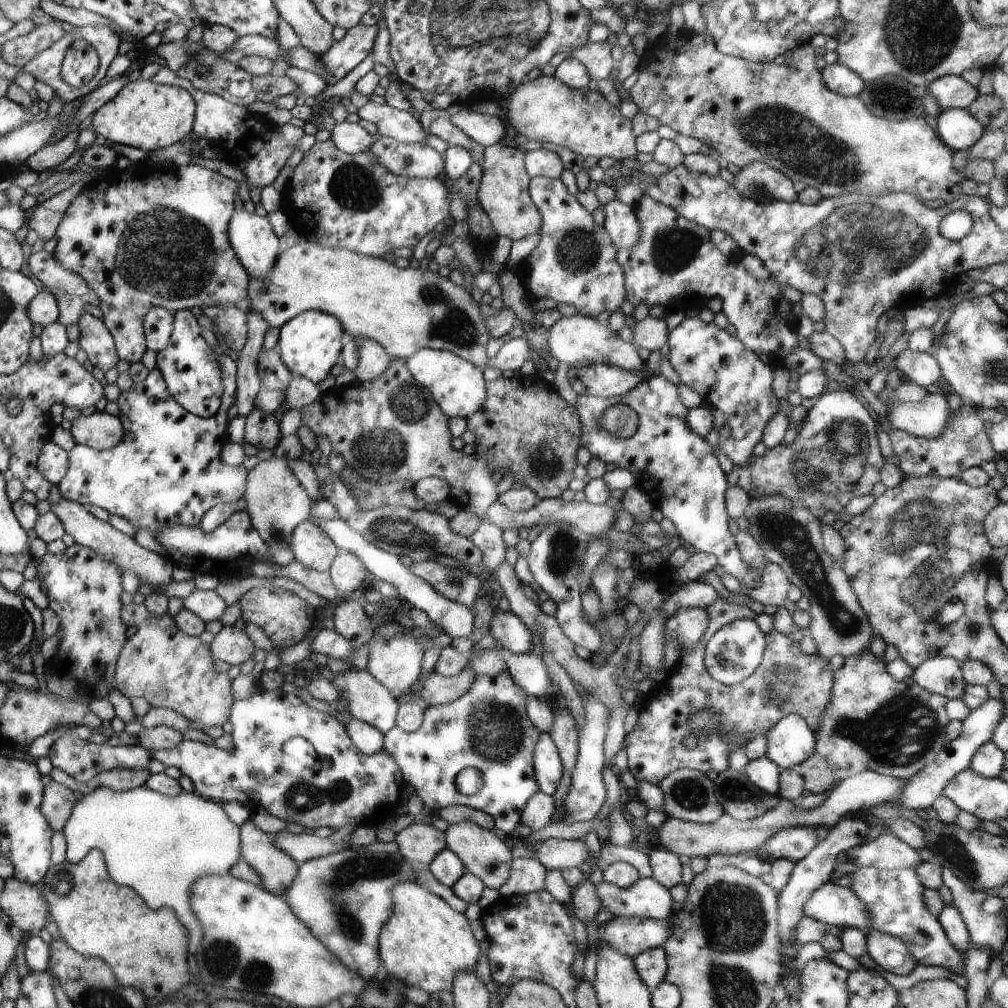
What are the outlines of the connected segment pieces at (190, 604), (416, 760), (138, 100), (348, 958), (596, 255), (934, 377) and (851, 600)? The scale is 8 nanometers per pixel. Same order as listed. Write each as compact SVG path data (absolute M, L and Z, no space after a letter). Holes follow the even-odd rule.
M194 589L183 598L183 608L199 616L205 623L218 620L226 607L226 602L214 589Z
M501 672L495 677L479 676L464 696L447 705L426 707L423 723L418 730L406 732L391 728L385 734L383 748L390 753L401 768L405 784L412 785L418 798L433 811L462 804L474 810L482 810L492 816L497 832L510 835L520 826L521 816L530 799L540 791L533 767L533 750L541 736L525 711L529 694L508 674ZM464 768L476 768L482 774L483 786L475 795L463 795L456 787L456 775Z
M139 78L126 82L112 100L94 111L90 117L99 139L108 139L116 144L150 152L175 142L182 142L182 138L193 130L196 101L186 89Z
M346 847L337 853L310 859L302 863L296 879L283 891L282 896L297 917L313 932L322 944L351 971L357 972L366 982L378 979L382 966L380 957L380 936L389 922L395 908L393 889L398 883L416 881L416 869L400 852L383 853L352 850Z
M560 177L531 178L529 195L543 218L543 225L539 230L540 242L519 267L519 275L523 279L528 300L544 298L553 300L557 304L566 303L575 306L580 314L594 317L602 324L608 325L610 315L620 309L622 303L627 300L628 294L625 291L625 271L621 264L616 262L616 248L614 248L612 237L608 236L609 232L592 220L585 205L578 204L577 197L570 196L566 192L566 186Z
M910 349L903 350L896 358L896 369L904 381L911 381L918 386L937 384L941 377L941 368L934 356L917 353Z
M778 495L751 499L744 515L750 522L747 532L765 550L768 562L780 566L789 581L810 599L812 621L807 631L816 641L816 653L830 659L839 653L857 655L870 651L873 628L842 566L826 554L820 520L808 509L795 507L788 499Z

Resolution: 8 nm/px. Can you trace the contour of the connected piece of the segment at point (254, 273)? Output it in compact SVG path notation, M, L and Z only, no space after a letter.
M244 209L239 213L234 213L232 222L229 224L229 243L233 251L237 253L238 260L245 267L250 277L263 279L272 270L280 252L278 245L279 237L276 236L272 225L265 216L258 216L256 213L250 214Z

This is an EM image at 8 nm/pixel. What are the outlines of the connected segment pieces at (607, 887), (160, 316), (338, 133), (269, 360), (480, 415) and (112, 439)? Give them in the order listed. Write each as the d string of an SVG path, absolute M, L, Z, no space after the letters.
M601 877L592 880L601 909L616 917L666 920L672 914L672 896L657 880L640 878L627 887L619 887Z
M152 307L144 318L144 340L147 350L156 354L168 347L172 338L174 313L164 307Z
M342 121L336 123L330 134L330 139L333 140L333 144L338 147L338 150L349 155L366 153L372 143L380 138L368 125L362 122Z
M278 347L260 350L256 368L261 390L280 390L286 393L294 375L282 362Z
M536 372L489 381L488 398L480 411L467 418L467 429L475 434L475 456L484 459L495 475L510 474L516 484L530 488L542 499L551 499L560 497L569 488L572 470L576 468L576 450L580 448L583 436L583 424L580 424L578 415L577 410L560 396L553 383L546 382Z
M97 410L73 420L70 432L79 445L90 446L99 451L113 449L125 435L120 417Z

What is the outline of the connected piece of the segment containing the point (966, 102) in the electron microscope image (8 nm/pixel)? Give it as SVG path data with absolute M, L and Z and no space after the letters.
M946 75L929 84L930 92L942 109L968 109L978 98L978 89L961 75Z

